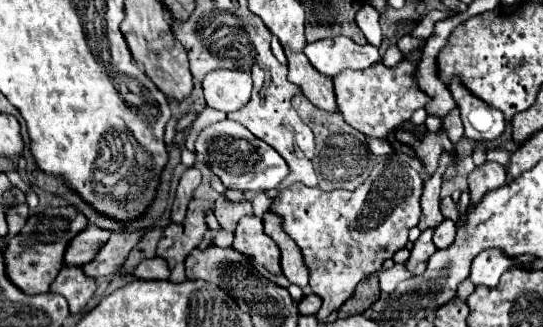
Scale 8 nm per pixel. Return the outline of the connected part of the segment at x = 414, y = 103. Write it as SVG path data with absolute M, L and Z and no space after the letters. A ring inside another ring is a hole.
M423 47L405 55L399 65L385 67L381 61L373 63L367 69L359 71L343 71L341 75L333 77L337 109L341 111L343 119L361 131L367 137L387 137L401 129L413 115L413 111L427 107L431 97L419 89L415 81L415 65L423 55Z

